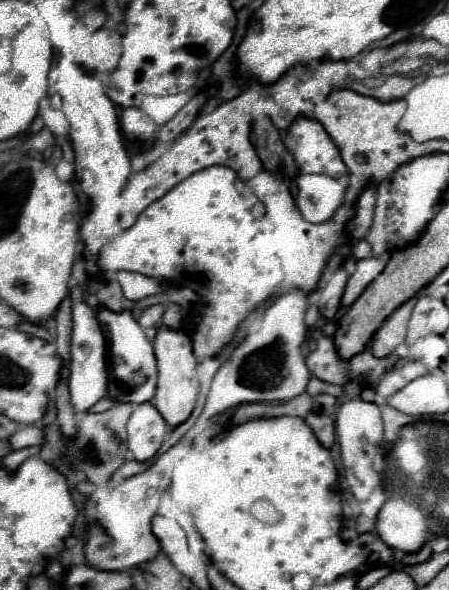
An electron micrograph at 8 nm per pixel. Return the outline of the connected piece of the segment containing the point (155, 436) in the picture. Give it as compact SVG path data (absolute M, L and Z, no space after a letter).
M119 403L119 405L133 405L133 411L127 419L127 445L135 461L145 463L155 457L159 451L165 433L169 431L167 421L155 411L155 405L141 403L135 405L132 403Z

